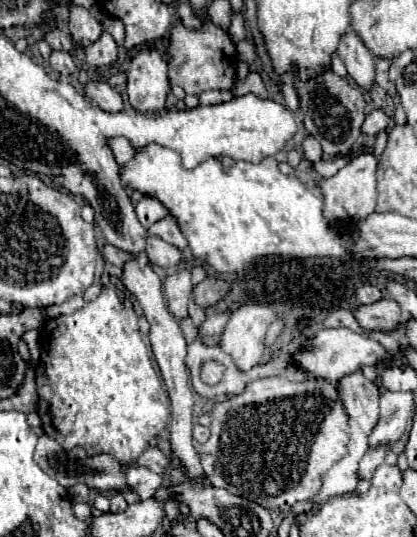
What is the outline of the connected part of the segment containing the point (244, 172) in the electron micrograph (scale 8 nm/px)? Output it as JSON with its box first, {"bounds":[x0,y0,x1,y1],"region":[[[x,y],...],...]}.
{"bounds":[109,137,349,275],"region":[[[115,137],[109,141],[109,147],[115,153],[117,163],[123,167],[121,181],[125,187],[137,189],[143,195],[159,199],[167,211],[177,219],[181,233],[189,241],[193,255],[207,263],[221,275],[241,273],[255,257],[291,257],[291,259],[309,259],[309,257],[335,257],[345,259],[349,251],[345,249],[345,237],[329,227],[329,221],[323,217],[323,201],[313,195],[297,177],[283,175],[277,169],[275,157],[263,159],[261,163],[235,163],[229,171],[223,171],[219,159],[209,159],[193,171],[181,167],[181,159],[175,151],[159,145],[149,145],[145,149],[133,149],[129,139]]]}

